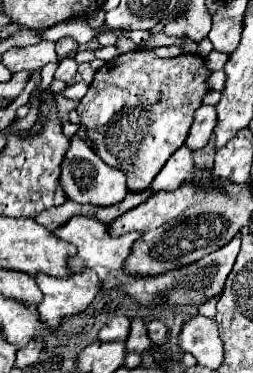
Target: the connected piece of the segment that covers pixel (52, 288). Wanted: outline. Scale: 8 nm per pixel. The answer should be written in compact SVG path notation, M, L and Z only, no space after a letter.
M89 270L73 274L69 278L37 274L35 280L43 292L39 318L53 328L57 328L65 318L85 312L101 290L101 280L95 272Z

